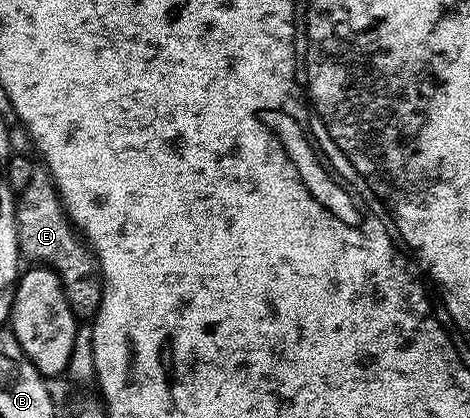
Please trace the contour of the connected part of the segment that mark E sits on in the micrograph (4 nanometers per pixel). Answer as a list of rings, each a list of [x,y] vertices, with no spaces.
[[[33,169],[26,188],[22,188],[18,192],[16,198],[16,235],[18,236],[21,255],[27,261],[29,258],[29,263],[47,266],[48,269],[56,271],[64,289],[66,300],[76,319],[95,319],[98,308],[102,304],[102,288],[104,287],[104,280],[100,276],[100,265],[96,263],[96,256],[92,252],[92,247],[81,237],[72,221],[68,219],[68,212],[64,208],[60,194],[56,191],[54,180],[46,169]]]

